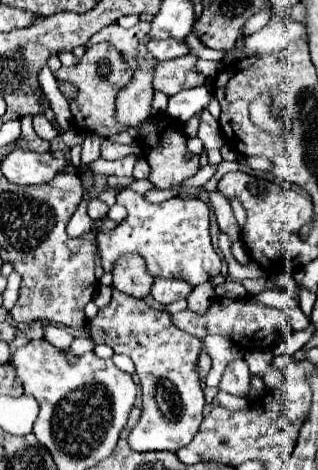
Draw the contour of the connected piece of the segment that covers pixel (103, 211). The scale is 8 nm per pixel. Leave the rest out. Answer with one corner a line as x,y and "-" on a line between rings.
94,198
94,200
88,202
88,214
90,214
90,218
98,220
98,218
102,218
102,216
108,214
108,206
104,202
100,202
98,198

